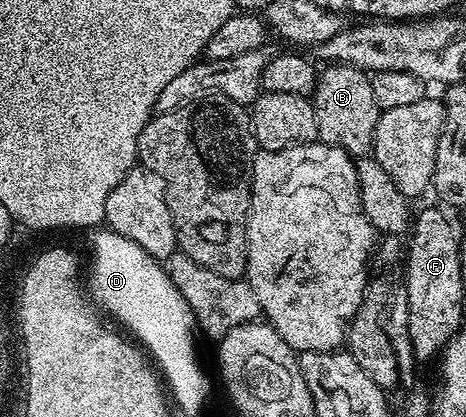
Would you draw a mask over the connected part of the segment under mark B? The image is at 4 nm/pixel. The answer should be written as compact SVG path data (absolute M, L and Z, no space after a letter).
M335 63L319 75L312 93L312 103L318 123L318 140L331 148L342 148L351 157L362 158L374 144L374 131L378 128L380 109L376 94L372 94L370 76L363 69Z

